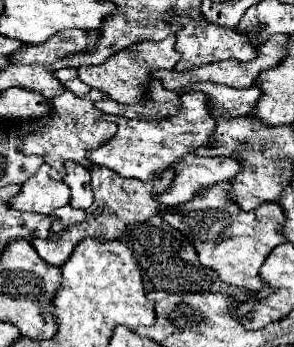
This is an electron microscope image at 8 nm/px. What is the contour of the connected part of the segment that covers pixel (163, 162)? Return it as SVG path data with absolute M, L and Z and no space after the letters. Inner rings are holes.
M185 91L179 95L179 101L179 113L161 119L125 119L119 115L103 115L105 121L113 121L117 125L117 133L95 151L89 151L85 157L121 177L133 177L139 181L155 179L155 175L169 169L175 159L183 159L183 155L211 143L211 131L215 131L215 117L209 113L209 103L203 93Z

